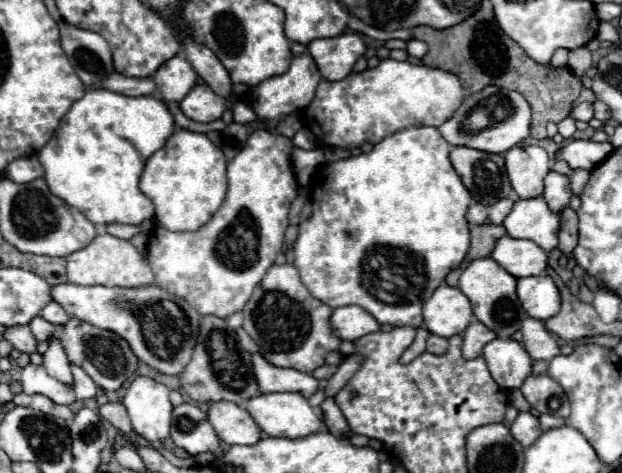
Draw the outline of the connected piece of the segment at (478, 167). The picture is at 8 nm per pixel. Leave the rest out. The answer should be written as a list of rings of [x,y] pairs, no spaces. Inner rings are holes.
[[[459,145],[451,149],[449,159],[475,201],[493,205],[495,201],[511,195],[503,155]]]

